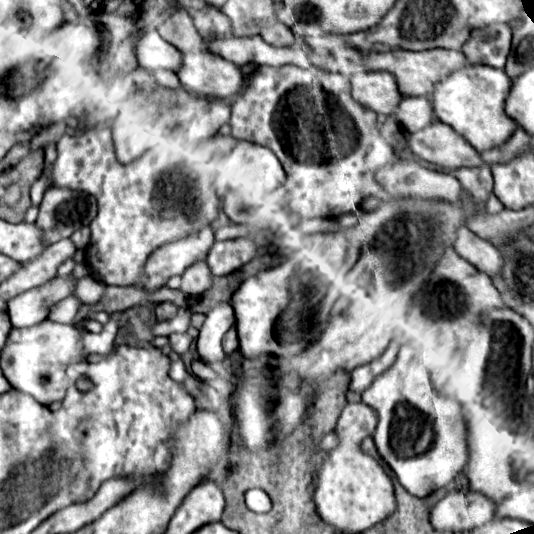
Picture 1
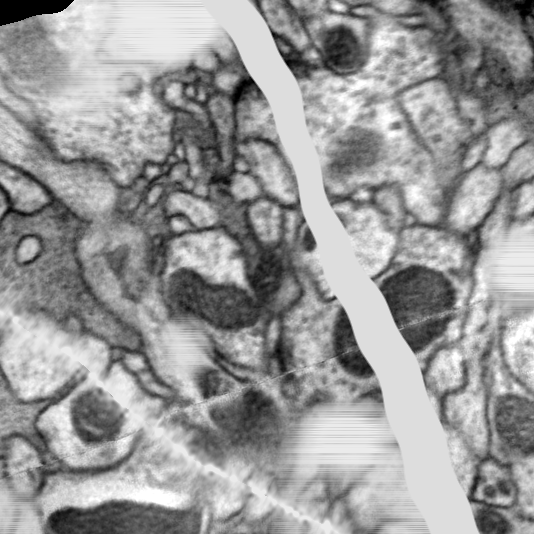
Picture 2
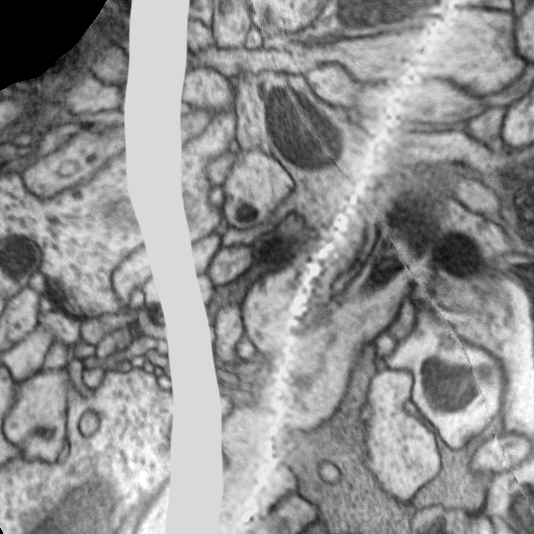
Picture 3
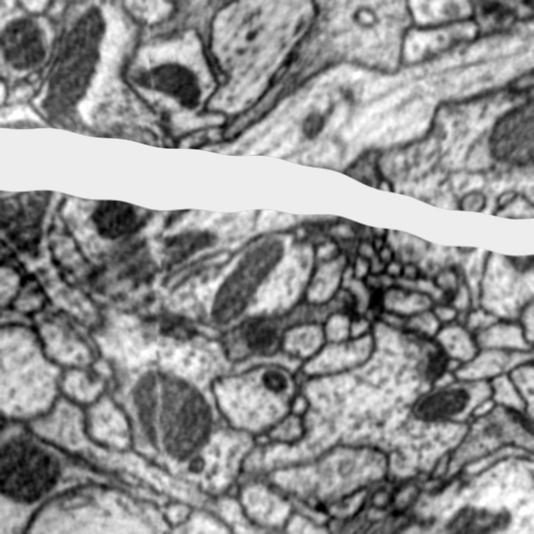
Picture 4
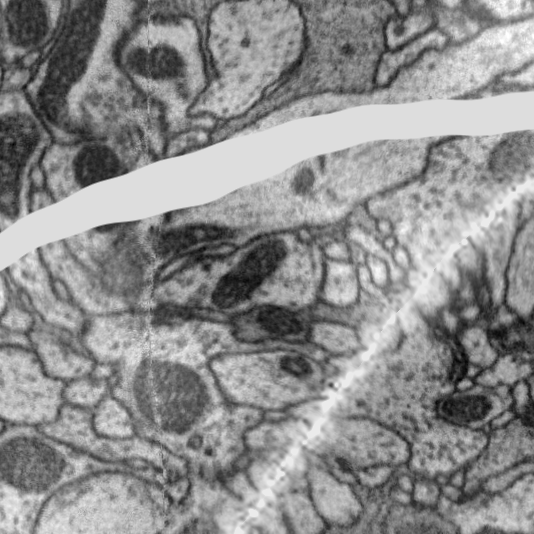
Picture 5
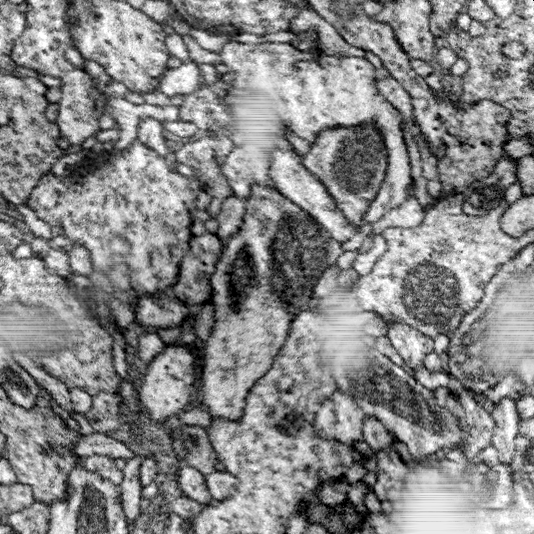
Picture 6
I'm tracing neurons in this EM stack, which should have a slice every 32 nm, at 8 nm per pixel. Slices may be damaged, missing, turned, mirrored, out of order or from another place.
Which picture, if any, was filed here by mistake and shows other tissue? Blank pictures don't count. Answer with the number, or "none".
6

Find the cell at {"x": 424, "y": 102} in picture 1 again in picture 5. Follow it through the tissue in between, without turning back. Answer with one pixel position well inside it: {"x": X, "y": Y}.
{"x": 86, "y": 394}

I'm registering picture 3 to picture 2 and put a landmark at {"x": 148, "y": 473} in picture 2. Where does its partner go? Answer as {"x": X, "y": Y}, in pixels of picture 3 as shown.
{"x": 502, "y": 326}

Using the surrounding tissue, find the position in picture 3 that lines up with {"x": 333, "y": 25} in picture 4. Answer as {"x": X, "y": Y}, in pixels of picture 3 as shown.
{"x": 345, "y": 456}

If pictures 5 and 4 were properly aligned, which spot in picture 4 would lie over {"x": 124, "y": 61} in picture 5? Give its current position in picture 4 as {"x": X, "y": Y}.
{"x": 126, "y": 77}

